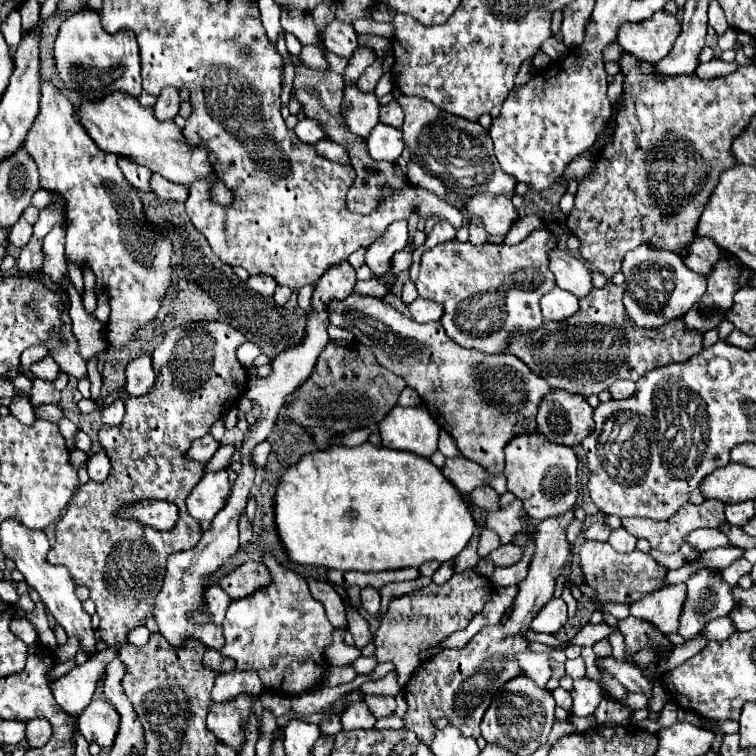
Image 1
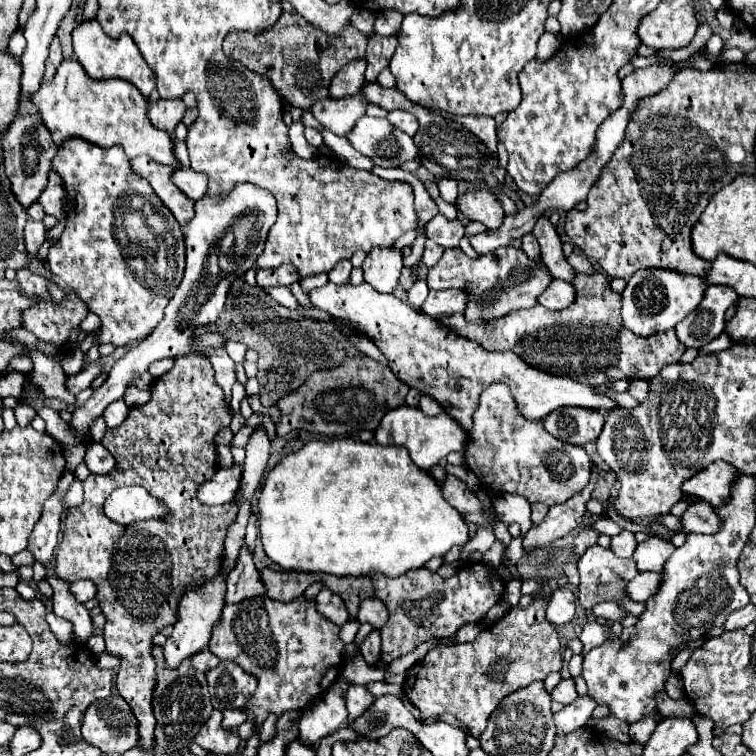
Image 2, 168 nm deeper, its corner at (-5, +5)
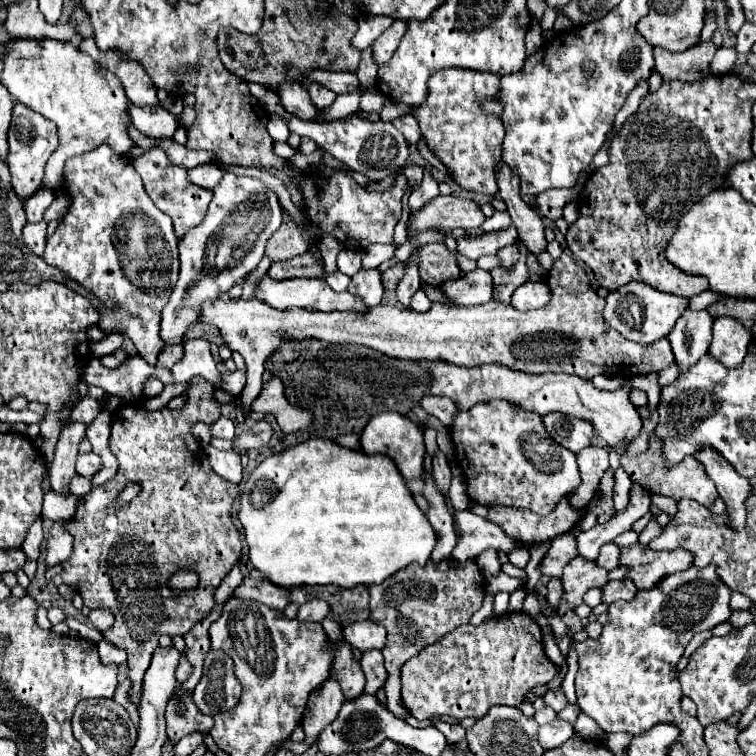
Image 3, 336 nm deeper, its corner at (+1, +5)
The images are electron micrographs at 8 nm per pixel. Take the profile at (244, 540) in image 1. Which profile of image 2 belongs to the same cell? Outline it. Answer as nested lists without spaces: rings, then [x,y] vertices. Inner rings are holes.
[[[243,544],[241,552],[237,556],[237,564],[229,572],[229,578],[227,578],[225,602],[227,604],[237,604],[237,602],[241,602],[245,598],[263,596],[263,594],[265,594],[265,588],[261,584],[259,570],[253,564],[253,556],[251,556],[247,544]]]

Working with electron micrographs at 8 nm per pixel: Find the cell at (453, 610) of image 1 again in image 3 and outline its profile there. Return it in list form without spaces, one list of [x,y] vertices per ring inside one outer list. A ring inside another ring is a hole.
[[[449,558],[439,564],[429,560],[425,566],[409,564],[403,570],[389,576],[387,582],[381,582],[379,586],[369,586],[369,596],[371,596],[369,620],[381,624],[387,630],[387,646],[383,648],[383,658],[388,673],[385,684],[387,708],[395,716],[401,716],[407,724],[417,728],[430,726],[434,720],[459,724],[457,719],[448,715],[434,716],[422,722],[411,718],[411,714],[403,708],[401,700],[400,669],[411,656],[419,654],[425,646],[435,644],[443,634],[449,634],[457,626],[467,624],[469,618],[481,608],[485,590],[483,590],[483,574],[475,558],[469,558],[465,562]]]

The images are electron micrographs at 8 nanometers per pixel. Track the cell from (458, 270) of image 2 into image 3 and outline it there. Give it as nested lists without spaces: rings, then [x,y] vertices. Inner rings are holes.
[[[517,244],[507,246],[507,248],[499,250],[497,256],[501,258],[501,266],[503,266],[503,268],[511,268],[511,266],[517,262],[517,258],[519,258],[519,248],[517,248]]]

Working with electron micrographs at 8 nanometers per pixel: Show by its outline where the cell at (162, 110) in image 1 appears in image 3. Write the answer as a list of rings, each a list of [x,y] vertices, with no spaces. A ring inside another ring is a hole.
[[[131,106],[129,114],[133,118],[133,126],[145,136],[171,138],[179,128],[177,118],[171,118],[163,106]]]

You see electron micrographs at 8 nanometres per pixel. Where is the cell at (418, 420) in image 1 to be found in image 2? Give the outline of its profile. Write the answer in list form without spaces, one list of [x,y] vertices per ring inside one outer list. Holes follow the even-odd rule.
[[[405,404],[405,406],[399,406],[397,410],[389,410],[385,414],[385,418],[381,420],[381,426],[375,430],[375,440],[383,446],[387,446],[387,444],[405,446],[411,454],[411,460],[419,468],[431,470],[431,466],[435,466],[449,452],[453,452],[453,450],[463,452],[465,444],[467,444],[467,434],[445,412],[441,412],[439,416],[425,416],[419,408],[413,408],[413,406]]]

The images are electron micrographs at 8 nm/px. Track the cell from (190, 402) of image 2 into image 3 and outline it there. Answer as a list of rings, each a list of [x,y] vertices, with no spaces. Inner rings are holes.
[[[201,376],[193,378],[191,384],[193,386],[187,390],[187,404],[181,410],[163,408],[149,412],[137,404],[125,404],[113,412],[121,414],[113,416],[111,426],[111,452],[119,462],[117,474],[113,480],[99,488],[91,488],[89,494],[79,498],[77,512],[67,522],[67,530],[71,530],[71,536],[75,538],[73,554],[61,564],[63,572],[53,578],[55,586],[69,584],[75,588],[87,608],[109,608],[115,614],[115,624],[103,634],[103,638],[127,650],[129,678],[133,680],[129,694],[135,706],[139,706],[143,674],[151,662],[151,654],[159,646],[159,636],[185,636],[197,622],[207,618],[213,610],[213,594],[217,586],[241,558],[239,532],[231,520],[231,508],[239,496],[239,488],[211,470],[207,454],[191,434],[191,426],[195,422],[213,424],[221,416],[219,404],[211,396],[215,388]],[[129,482],[141,484],[141,492],[131,500],[131,504],[117,508],[115,500]],[[181,568],[191,568],[199,574],[199,590],[191,590],[191,594],[179,594],[179,598],[175,598],[175,594],[167,590],[167,578]]]

